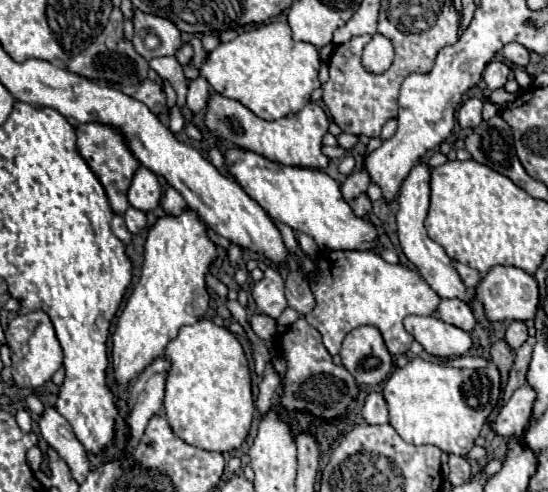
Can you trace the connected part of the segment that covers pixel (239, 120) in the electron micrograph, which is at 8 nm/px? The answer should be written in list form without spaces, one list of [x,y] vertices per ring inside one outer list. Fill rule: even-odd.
[[[210,93],[208,99],[208,111],[206,111],[206,125],[214,129],[220,137],[224,137],[228,143],[238,145],[242,149],[254,151],[270,161],[282,163],[282,165],[298,165],[298,167],[312,167],[312,169],[324,169],[330,165],[330,157],[322,153],[324,147],[324,135],[328,133],[330,119],[326,111],[318,103],[308,103],[302,111],[282,117],[278,121],[264,121],[256,117],[248,107],[242,103],[222,97],[218,93]]]

